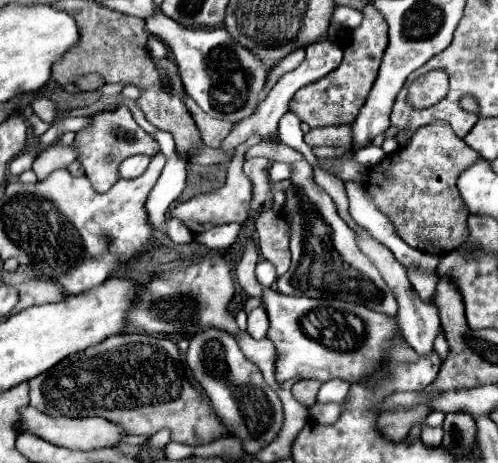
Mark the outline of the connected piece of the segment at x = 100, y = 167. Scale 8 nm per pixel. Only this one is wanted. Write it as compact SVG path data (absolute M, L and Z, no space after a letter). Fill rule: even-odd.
M118 107L118 109L112 111L112 113L110 113L110 111L98 113L98 115L94 117L92 125L78 133L74 145L76 145L76 149L78 149L78 159L82 161L82 165L84 165L84 169L86 169L86 177L90 179L94 191L98 191L98 193L106 193L106 191L120 179L118 167L120 167L120 163L122 163L124 159L128 159L128 157L132 157L132 155L138 155L138 153L152 157L152 155L156 155L156 153L160 151L160 147L158 147L158 143L152 139L152 135L146 133L142 127L136 125L136 121L134 121L134 117L132 117L132 113L130 113L128 107ZM108 155L114 157L112 163L106 161Z

